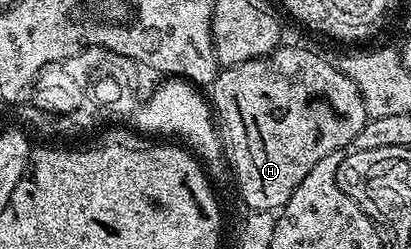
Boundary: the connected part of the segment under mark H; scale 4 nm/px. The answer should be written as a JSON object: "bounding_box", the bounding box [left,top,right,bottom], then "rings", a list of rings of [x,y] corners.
{"bounding_box":[208,44,368,211],"rings":[[[282,44],[265,58],[251,58],[249,62],[219,69],[208,87],[208,101],[216,115],[232,178],[234,174],[238,181],[238,194],[250,210],[281,211],[292,192],[296,192],[300,180],[304,180],[324,156],[338,154],[345,146],[349,147],[368,121],[356,84],[352,84],[335,63],[333,66],[316,51],[302,46]]]}

